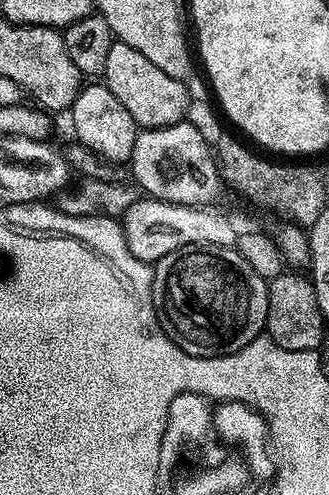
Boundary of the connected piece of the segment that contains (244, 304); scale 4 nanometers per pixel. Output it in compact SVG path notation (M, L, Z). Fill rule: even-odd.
M191 246L181 248L153 265L154 285L150 293L154 299L154 309L158 315L164 334L180 350L193 356L223 356L236 354L248 346L257 336L263 335L266 319L268 318L268 281L260 278L248 262L233 248L207 248Z

